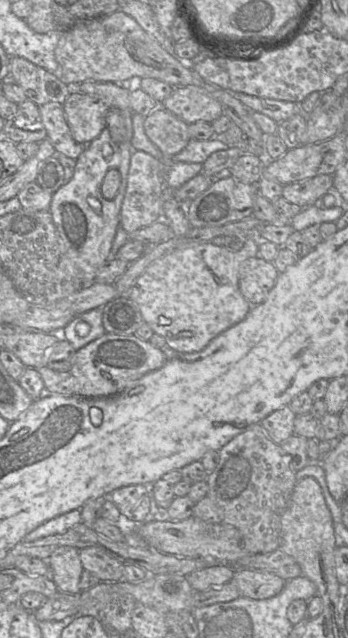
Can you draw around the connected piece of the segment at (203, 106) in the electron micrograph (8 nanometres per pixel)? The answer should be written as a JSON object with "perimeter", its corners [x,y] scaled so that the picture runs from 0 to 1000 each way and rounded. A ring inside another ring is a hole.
{"perimeter":[[[560,135],[497,136],[494,146],[460,161],[460,166],[514,183],[540,196],[566,190],[606,193],[641,179],[632,161],[586,139]]]}

